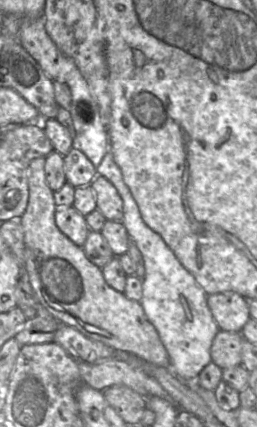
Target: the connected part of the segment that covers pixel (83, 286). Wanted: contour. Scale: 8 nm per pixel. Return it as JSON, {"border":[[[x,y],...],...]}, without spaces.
{"border":[[[38,157],[28,164],[28,204],[20,221],[24,234],[26,271],[29,283],[39,303],[60,324],[66,325],[83,336],[102,342],[118,353],[127,353],[137,358],[169,368],[170,359],[156,329],[147,319],[140,301],[127,298],[124,293],[111,288],[105,281],[101,268],[86,257],[82,247],[72,242],[63,234],[55,223],[54,191],[48,186],[45,178],[46,157]]]}

